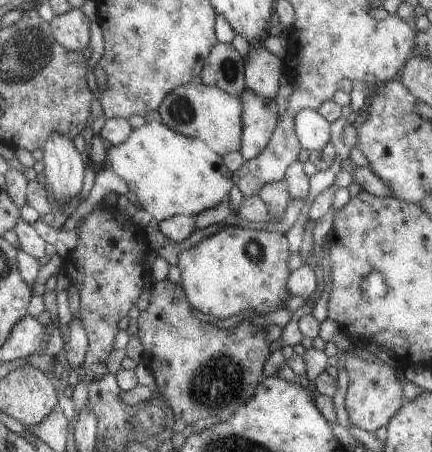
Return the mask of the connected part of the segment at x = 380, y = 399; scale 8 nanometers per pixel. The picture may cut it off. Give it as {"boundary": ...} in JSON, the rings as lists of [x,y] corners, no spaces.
{"boundary":[[[346,351],[346,366],[349,375],[348,390],[345,397],[345,408],[348,411],[351,425],[356,425],[367,432],[374,432],[378,427],[386,425],[392,415],[400,409],[402,401],[402,382],[398,381],[392,366],[379,361],[364,361],[359,352]]]}

